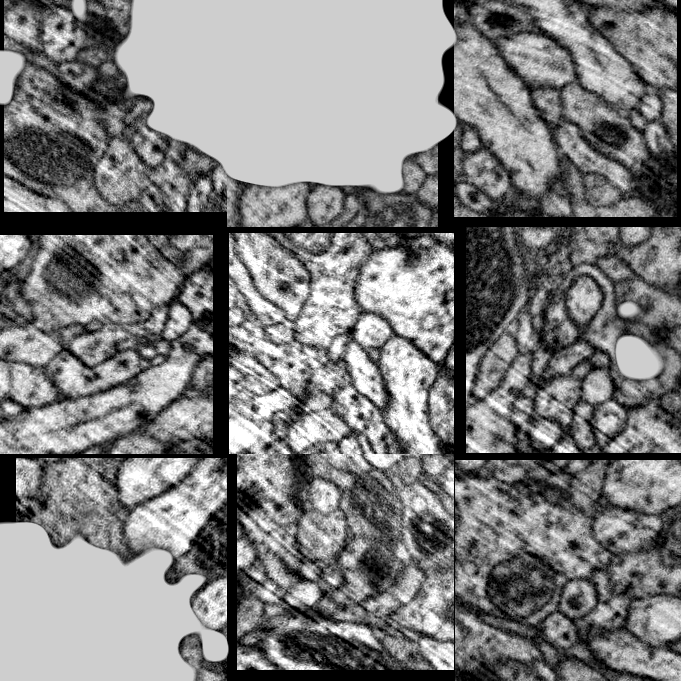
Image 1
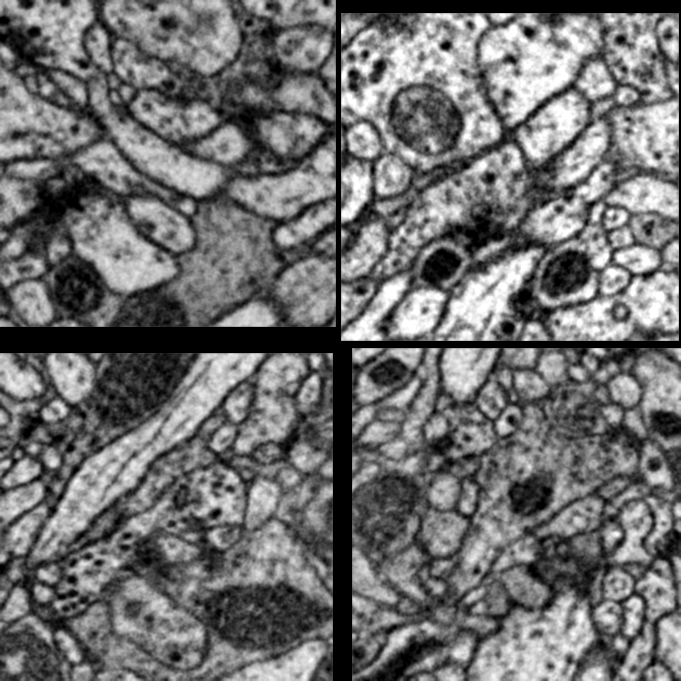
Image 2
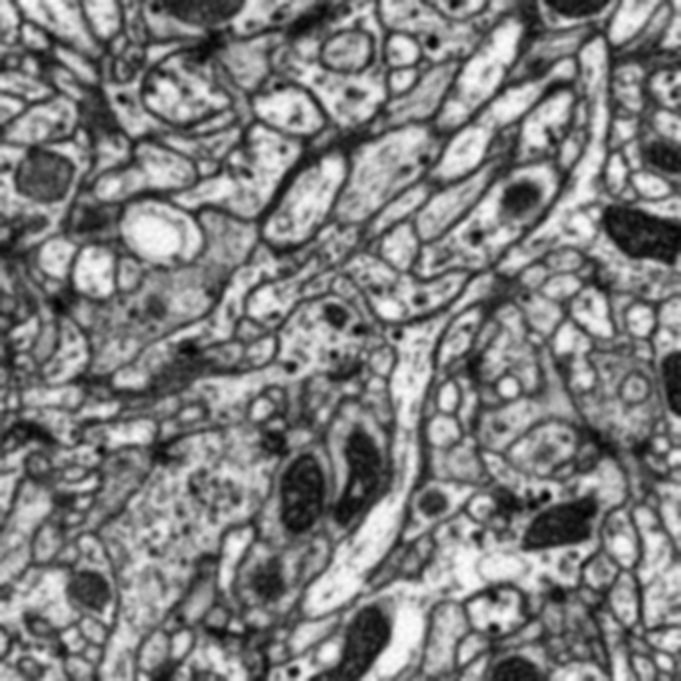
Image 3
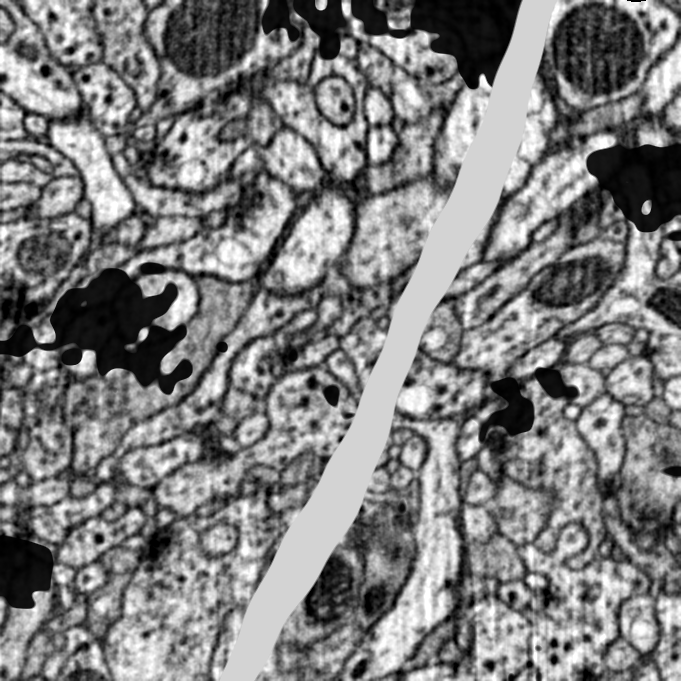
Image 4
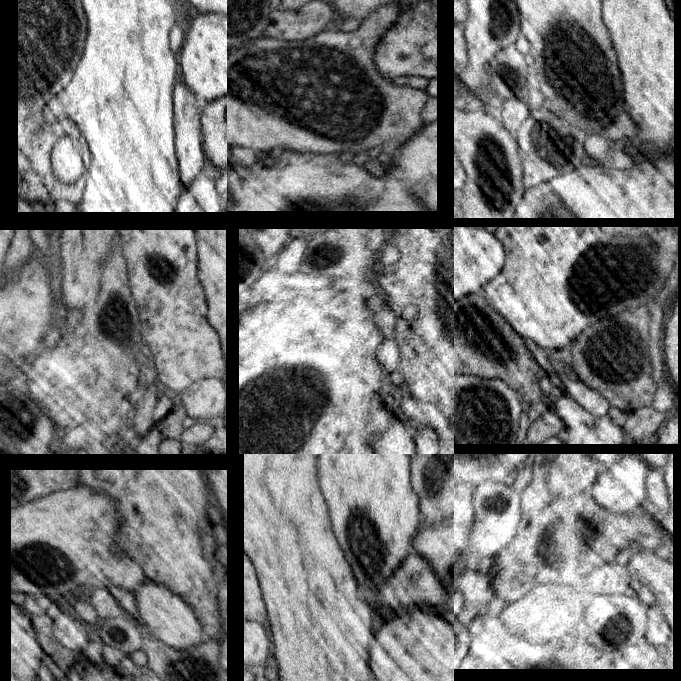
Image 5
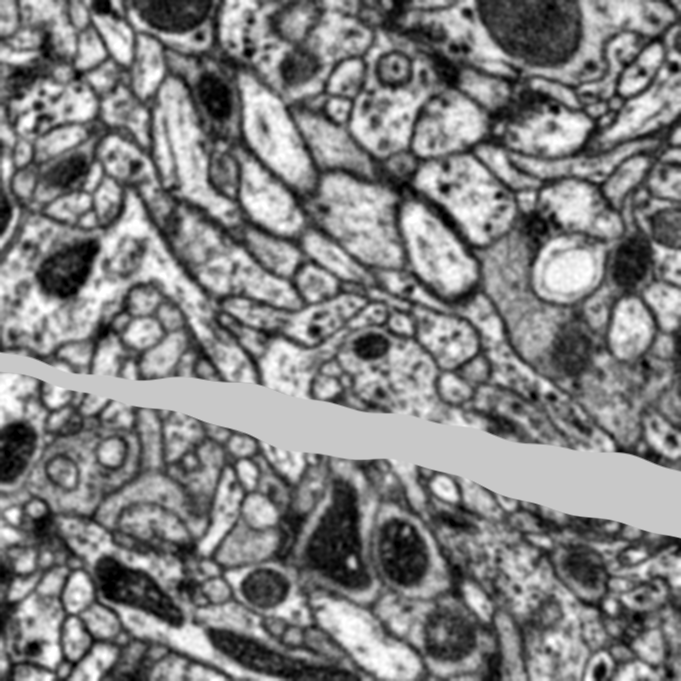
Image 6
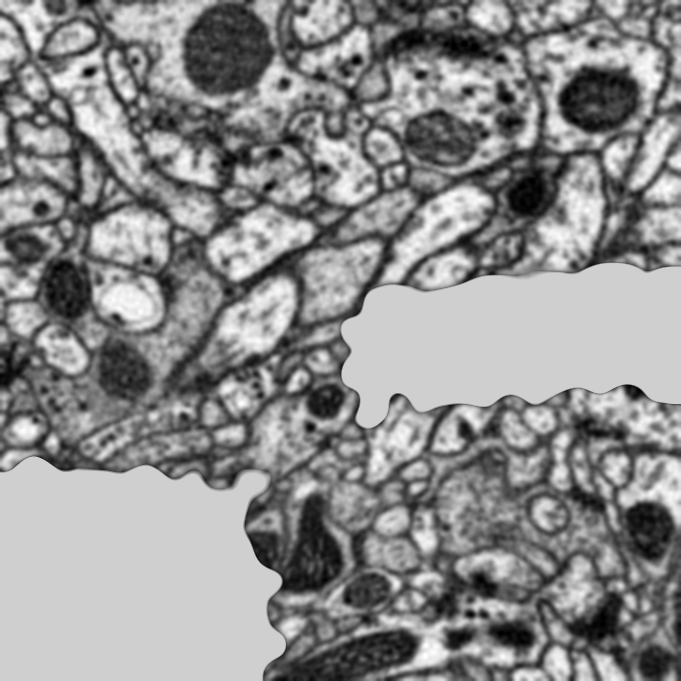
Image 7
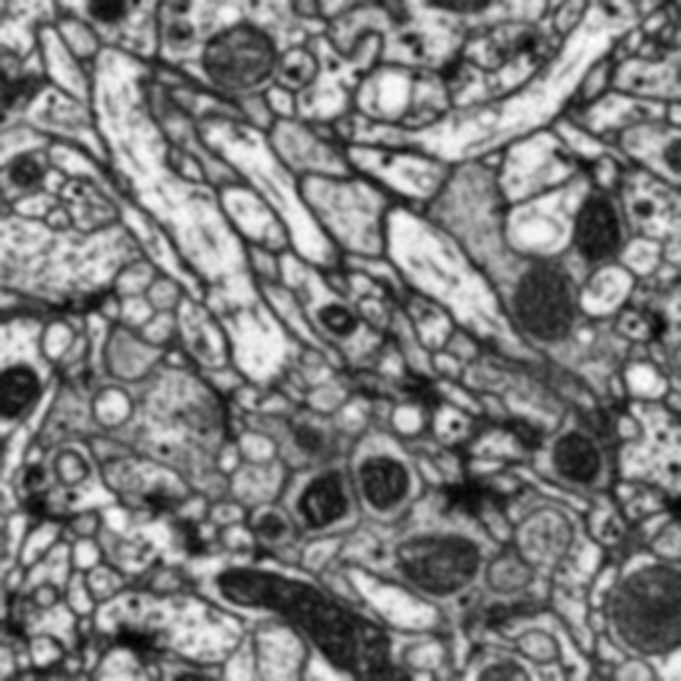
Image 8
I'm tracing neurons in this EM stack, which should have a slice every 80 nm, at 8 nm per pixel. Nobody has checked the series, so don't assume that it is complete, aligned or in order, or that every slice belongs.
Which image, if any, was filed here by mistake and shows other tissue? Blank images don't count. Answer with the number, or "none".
5

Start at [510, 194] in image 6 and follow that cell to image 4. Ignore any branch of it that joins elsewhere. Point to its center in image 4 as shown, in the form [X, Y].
[251, 232]

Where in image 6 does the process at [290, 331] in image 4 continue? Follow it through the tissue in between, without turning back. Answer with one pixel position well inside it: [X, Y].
[452, 340]

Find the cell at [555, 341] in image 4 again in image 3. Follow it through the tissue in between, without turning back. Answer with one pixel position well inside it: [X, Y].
[415, 343]

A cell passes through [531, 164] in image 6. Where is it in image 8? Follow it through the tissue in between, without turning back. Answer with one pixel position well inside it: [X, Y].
[589, 148]

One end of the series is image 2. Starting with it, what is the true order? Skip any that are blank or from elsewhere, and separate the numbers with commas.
2, 1, 8, 7, 6, 3, 4

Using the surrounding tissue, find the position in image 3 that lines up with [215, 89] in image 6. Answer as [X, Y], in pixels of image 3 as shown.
[525, 64]

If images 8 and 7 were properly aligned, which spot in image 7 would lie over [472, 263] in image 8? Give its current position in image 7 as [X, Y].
[196, 338]

